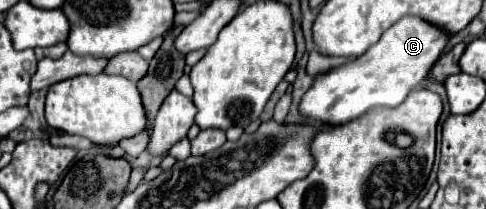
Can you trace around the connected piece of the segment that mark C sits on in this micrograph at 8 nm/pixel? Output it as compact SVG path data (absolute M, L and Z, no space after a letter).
M418 16L398 20L362 56L346 62L344 66L332 68L326 74L318 74L312 88L300 102L302 118L338 126L364 116L374 106L394 108L402 104L404 98L426 78L432 64L444 52L448 40L450 34L446 30L440 30Z

